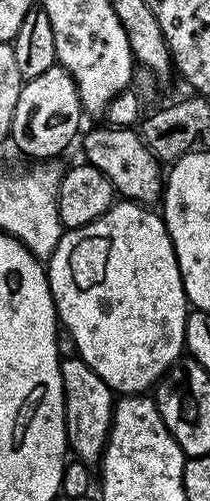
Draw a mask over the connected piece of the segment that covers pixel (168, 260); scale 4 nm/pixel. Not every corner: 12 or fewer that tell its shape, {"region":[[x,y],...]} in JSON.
{"region":[[114,201],[47,260],[60,325],[114,392],[185,350],[158,211]]}

